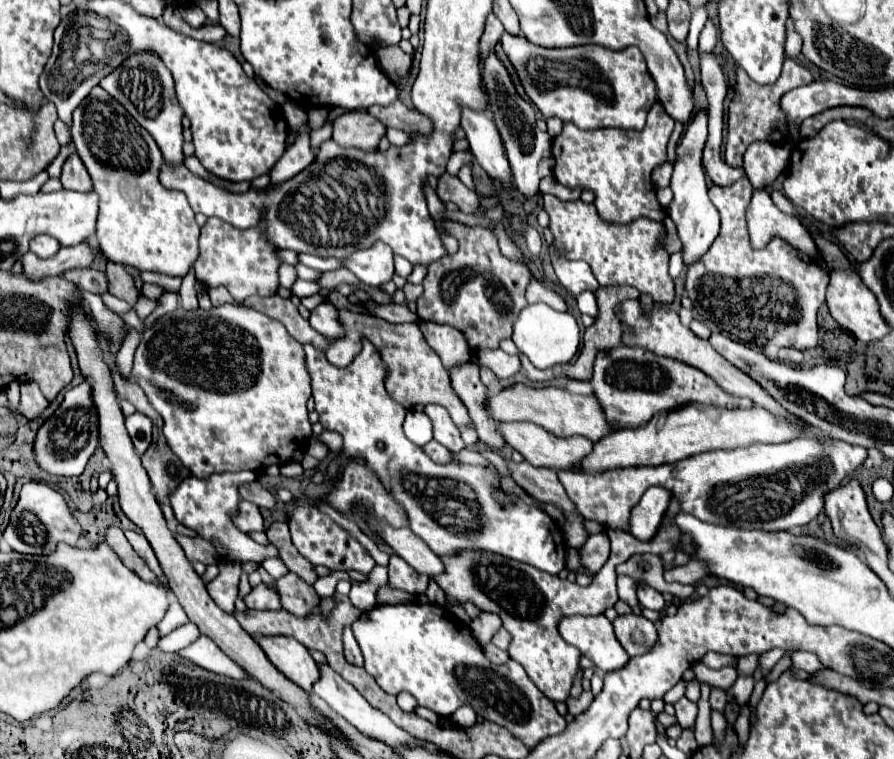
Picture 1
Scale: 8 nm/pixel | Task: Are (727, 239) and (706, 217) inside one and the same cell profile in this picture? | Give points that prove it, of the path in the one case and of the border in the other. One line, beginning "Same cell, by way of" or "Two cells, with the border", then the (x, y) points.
Two cells, with the border (704, 255), (718, 237), (719, 229), (721, 228), (721, 218), (719, 217), (718, 209), (712, 204), (707, 190)

